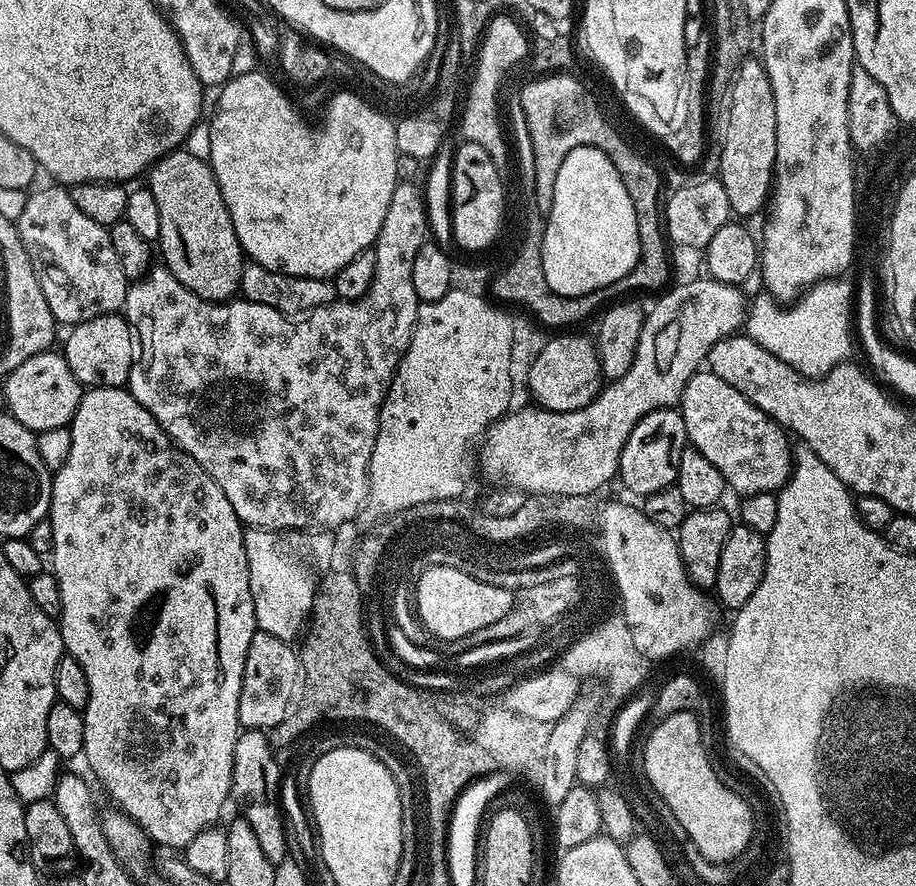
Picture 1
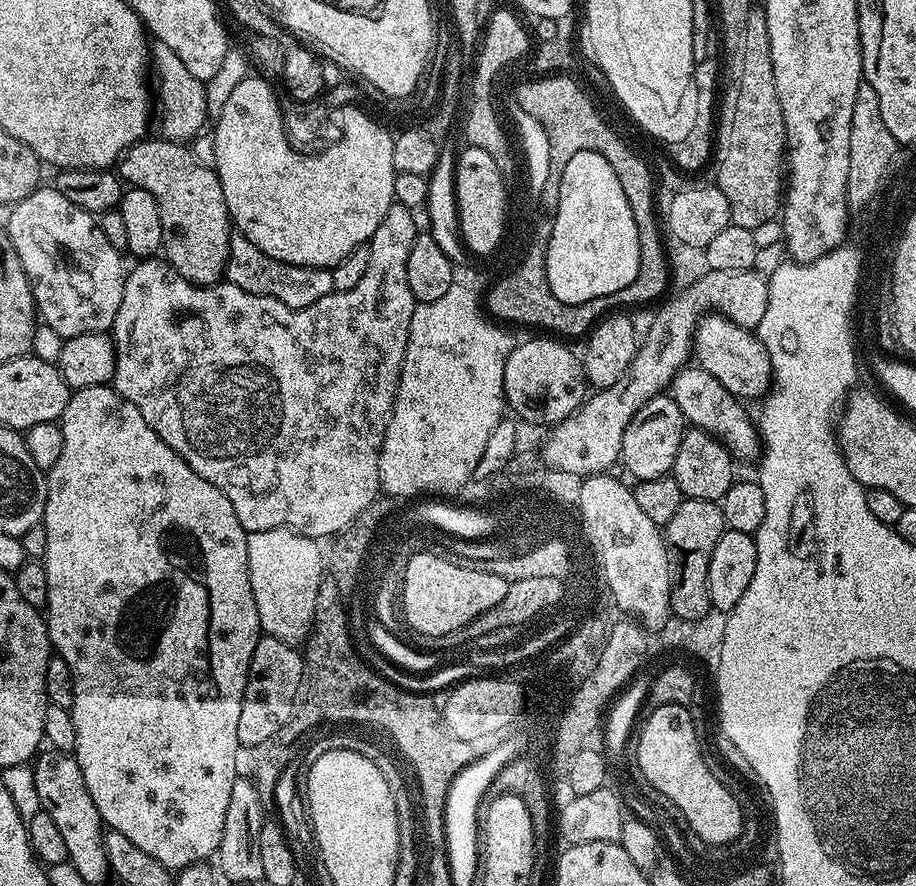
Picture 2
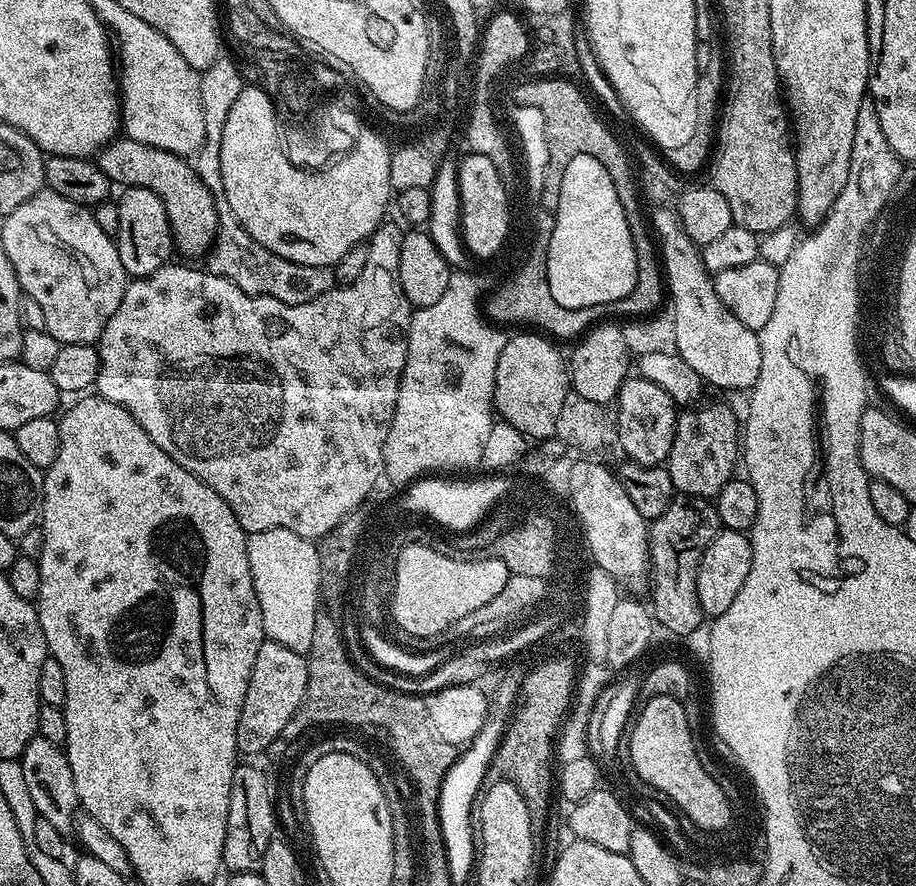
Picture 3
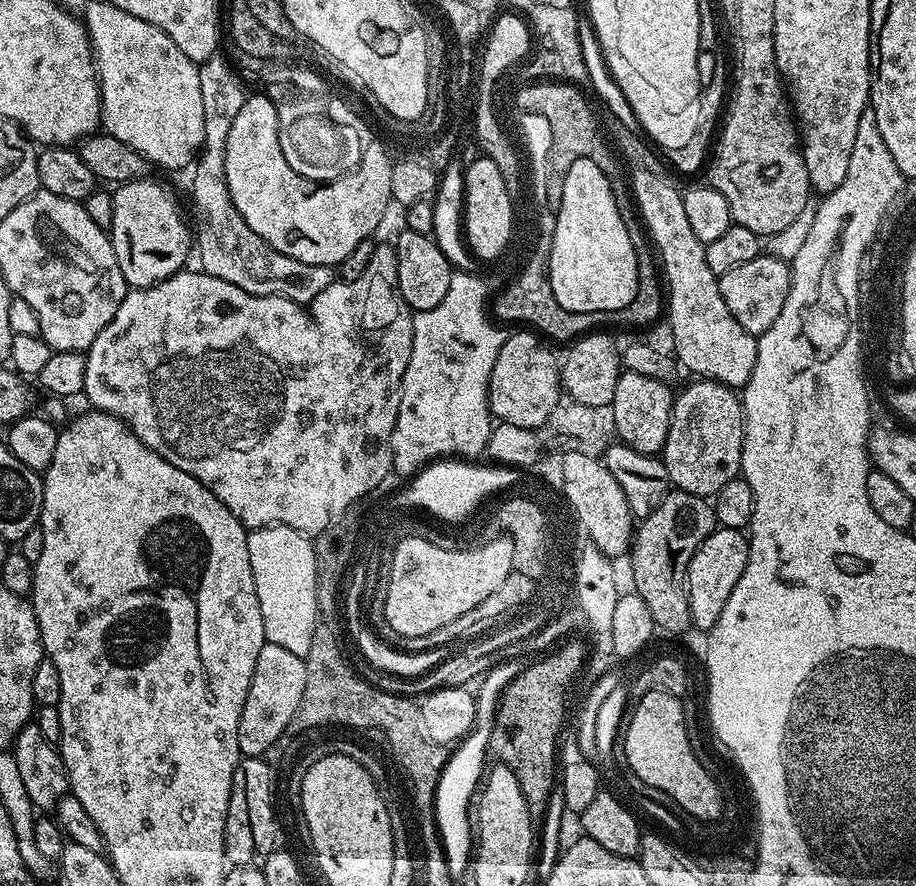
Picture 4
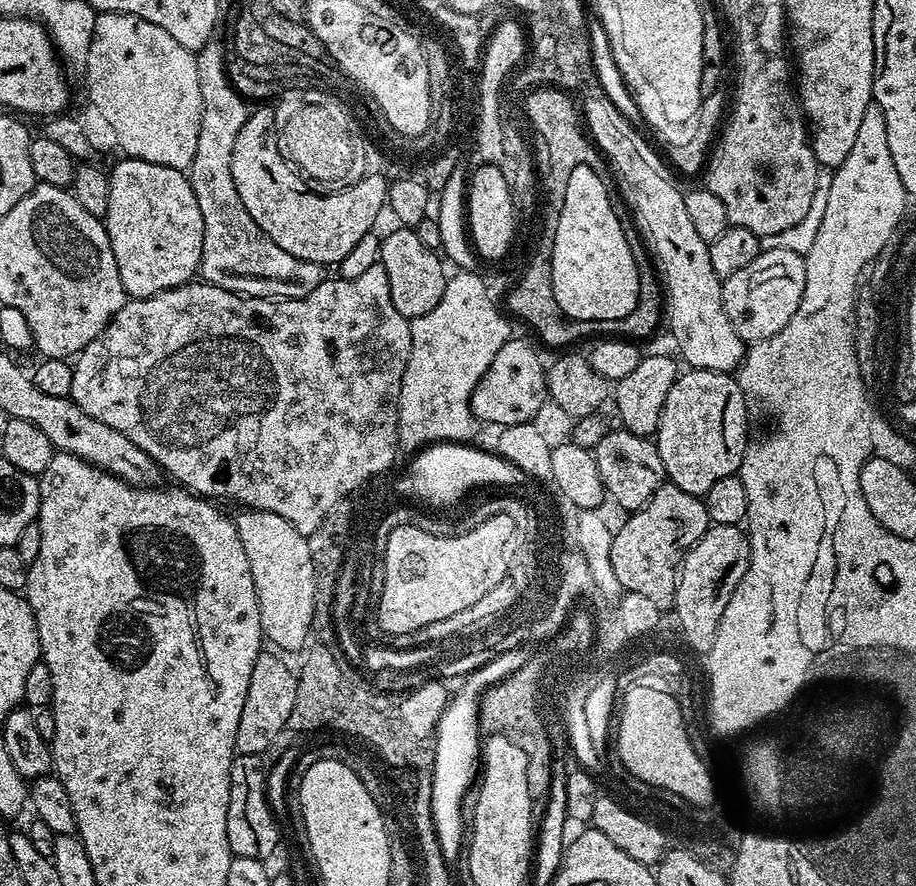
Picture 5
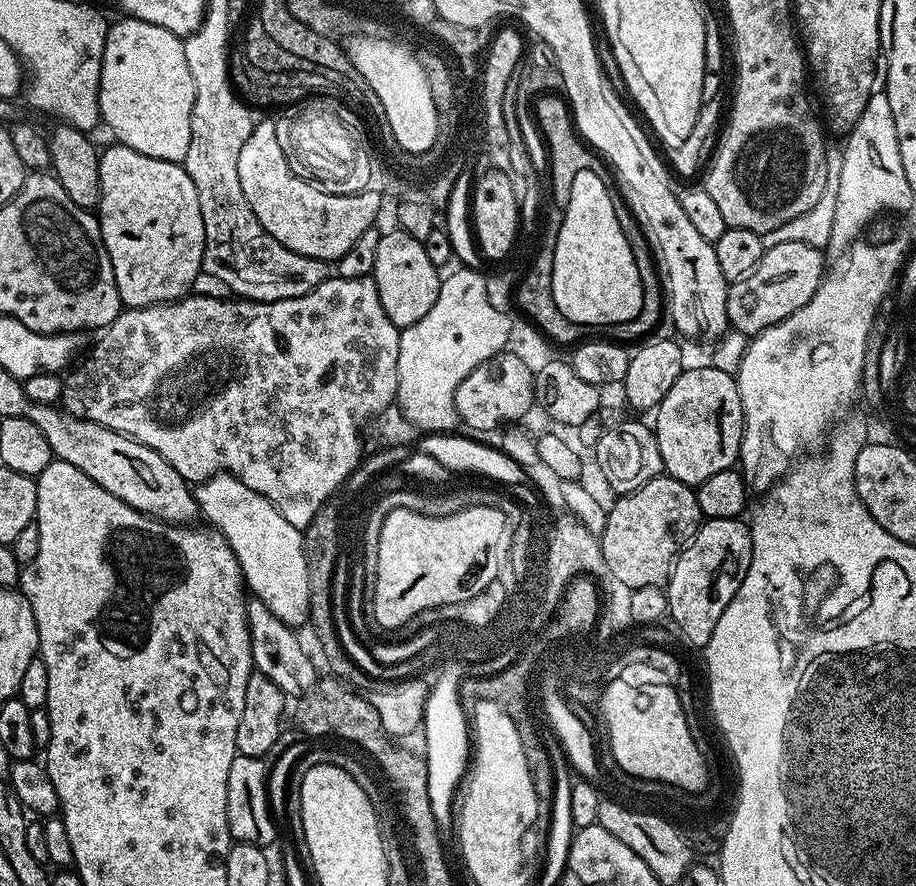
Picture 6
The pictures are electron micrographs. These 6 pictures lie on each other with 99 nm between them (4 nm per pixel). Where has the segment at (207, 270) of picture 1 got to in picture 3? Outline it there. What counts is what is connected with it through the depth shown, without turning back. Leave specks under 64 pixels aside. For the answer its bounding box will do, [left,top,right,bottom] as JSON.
[98,138,220,258]

